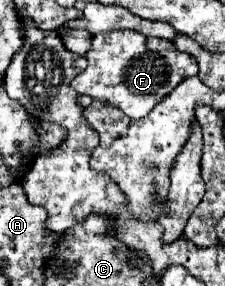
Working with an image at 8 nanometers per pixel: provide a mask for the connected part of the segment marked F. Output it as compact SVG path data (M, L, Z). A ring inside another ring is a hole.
M134 30L96 34L86 60L88 68L72 80L72 88L78 94L88 94L96 100L116 104L130 118L144 118L184 78L198 74L196 60L178 52L172 42L164 38L146 38Z

